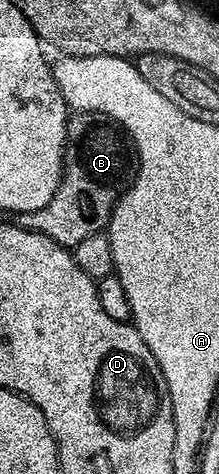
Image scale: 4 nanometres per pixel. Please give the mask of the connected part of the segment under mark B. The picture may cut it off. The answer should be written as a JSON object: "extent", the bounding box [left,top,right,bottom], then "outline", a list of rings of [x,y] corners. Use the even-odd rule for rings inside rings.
{"extent":[16,112,138,250],"outline":[[[79,112],[69,121],[68,128],[73,139],[69,141],[62,181],[52,202],[48,202],[44,210],[17,213],[16,223],[72,250],[83,238],[88,238],[88,234],[96,234],[109,225],[116,202],[134,181],[138,162],[130,137],[105,116]]]}

